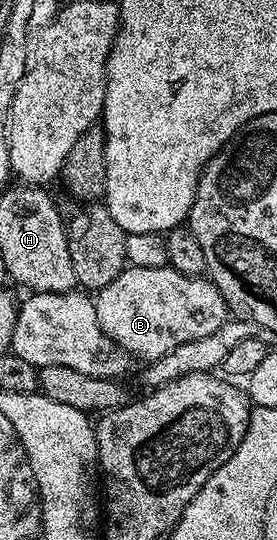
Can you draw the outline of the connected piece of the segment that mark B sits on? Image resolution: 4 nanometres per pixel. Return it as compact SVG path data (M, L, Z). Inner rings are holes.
M126 267L105 289L95 294L94 300L98 323L104 334L133 358L141 357L144 363L157 361L162 355L174 351L174 347L190 343L190 339L206 339L206 335L214 335L214 331L218 331L218 327L230 317L224 296L211 280L203 276L187 277L171 267Z

